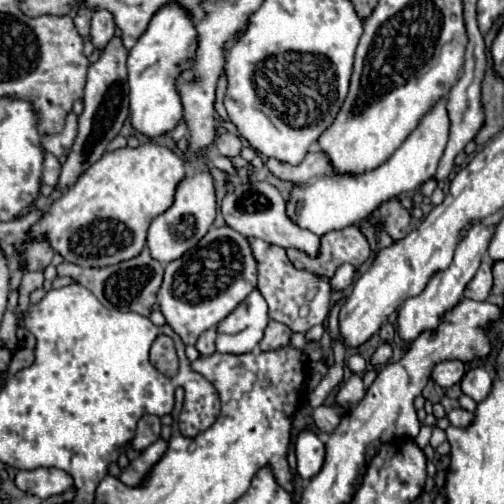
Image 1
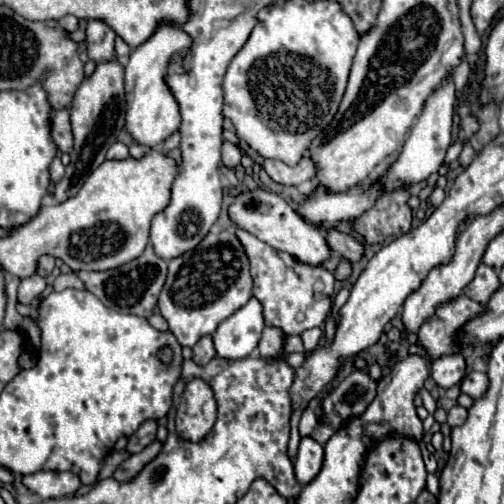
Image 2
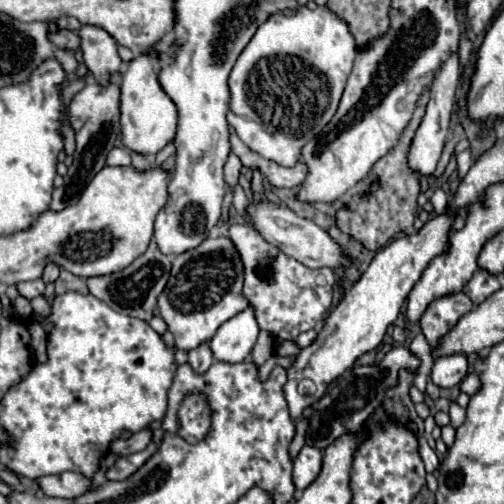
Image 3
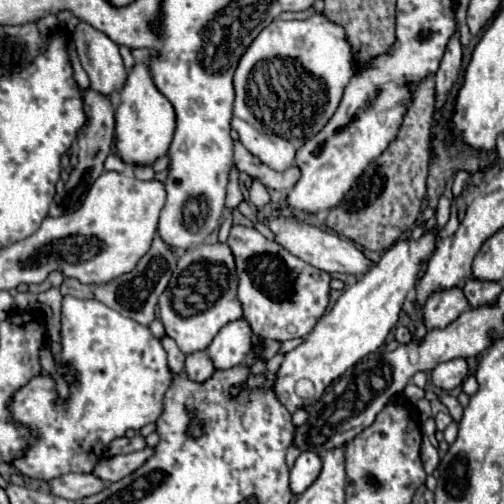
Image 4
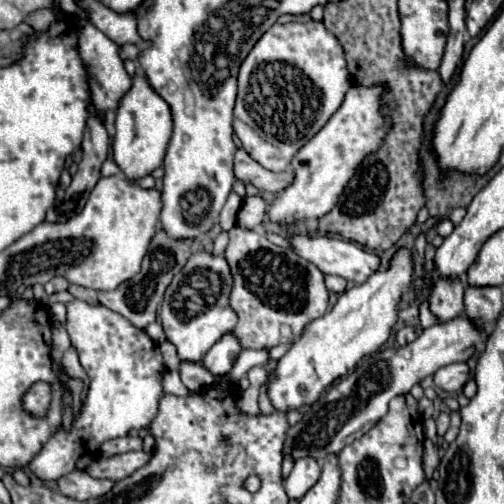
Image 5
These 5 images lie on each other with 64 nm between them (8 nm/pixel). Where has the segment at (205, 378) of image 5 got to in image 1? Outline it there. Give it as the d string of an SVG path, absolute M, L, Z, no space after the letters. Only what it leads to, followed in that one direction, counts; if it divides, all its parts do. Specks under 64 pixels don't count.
M210 328L208 332L204 332L202 336L200 336L200 340L196 342L196 348L198 348L198 352L200 352L200 356L212 356L214 352L216 352L216 348L214 348L214 338L216 338L216 328Z

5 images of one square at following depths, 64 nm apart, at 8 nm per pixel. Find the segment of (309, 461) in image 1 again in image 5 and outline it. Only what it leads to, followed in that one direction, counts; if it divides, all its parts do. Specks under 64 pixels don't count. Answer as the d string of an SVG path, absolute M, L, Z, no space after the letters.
M312 458L296 460L288 480L284 482L286 494L290 500L300 500L320 478L320 466Z

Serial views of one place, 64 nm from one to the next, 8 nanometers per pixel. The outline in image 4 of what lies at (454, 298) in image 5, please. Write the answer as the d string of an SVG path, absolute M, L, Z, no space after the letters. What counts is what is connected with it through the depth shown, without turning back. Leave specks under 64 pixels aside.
M462 288L436 290L424 304L426 326L428 328L444 328L452 320L456 320L466 308L468 308L468 302L462 294Z

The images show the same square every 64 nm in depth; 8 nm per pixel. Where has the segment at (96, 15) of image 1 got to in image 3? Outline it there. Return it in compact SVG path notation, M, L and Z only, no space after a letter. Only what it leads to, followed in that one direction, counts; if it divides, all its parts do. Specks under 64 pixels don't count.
M82 26L78 32L80 50L88 72L102 86L108 86L114 76L120 76L122 58L116 50L116 40L96 26Z

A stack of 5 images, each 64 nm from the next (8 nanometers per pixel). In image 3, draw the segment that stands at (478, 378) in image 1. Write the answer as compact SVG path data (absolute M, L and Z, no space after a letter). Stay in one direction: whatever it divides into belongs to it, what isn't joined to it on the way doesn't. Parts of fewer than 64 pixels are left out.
M470 372L470 374L462 380L460 390L462 390L462 392L466 392L468 396L476 394L476 392L480 390L480 380L478 380L478 374L476 374L476 372Z

